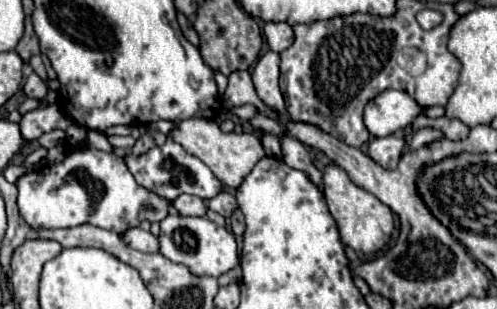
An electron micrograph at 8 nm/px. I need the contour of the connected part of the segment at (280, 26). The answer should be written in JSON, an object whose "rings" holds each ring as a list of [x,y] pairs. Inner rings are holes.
{"rings":[[[265,23],[263,35],[265,35],[271,51],[275,51],[275,53],[283,53],[287,47],[293,45],[293,39],[295,39],[293,27],[287,23]]]}

